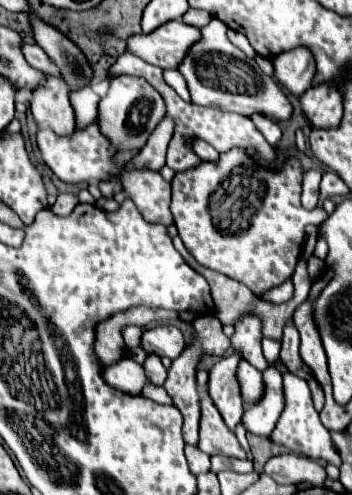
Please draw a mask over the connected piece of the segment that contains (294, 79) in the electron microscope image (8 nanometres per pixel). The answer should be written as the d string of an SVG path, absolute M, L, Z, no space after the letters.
M299 46L285 54L277 54L273 58L275 78L293 94L301 96L311 84L315 76L315 58L309 48Z

